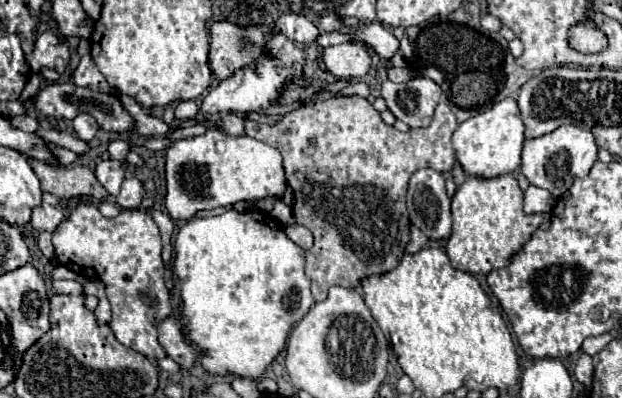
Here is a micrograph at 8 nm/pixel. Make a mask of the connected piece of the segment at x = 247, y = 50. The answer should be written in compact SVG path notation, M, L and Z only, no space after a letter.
M212 21L208 25L208 33L210 33L208 67L218 81L224 81L226 77L230 77L230 73L234 73L246 65L254 65L254 61L258 61L258 57L262 57L262 49L266 49L266 37L270 37L270 33L274 33L274 29L268 27L266 23L240 27L230 21Z

